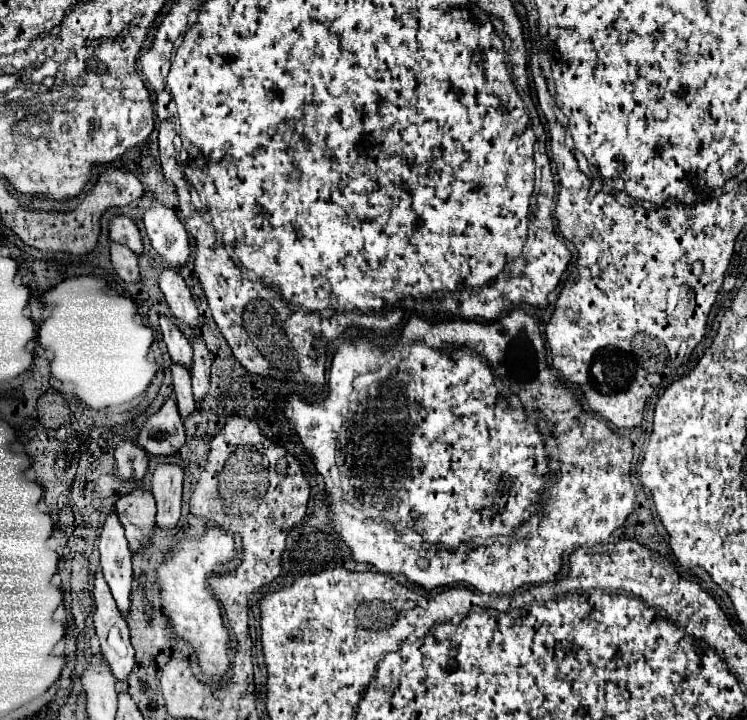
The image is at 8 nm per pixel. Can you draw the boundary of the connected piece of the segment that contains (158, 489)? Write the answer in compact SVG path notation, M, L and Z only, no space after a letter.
M158 464L152 474L152 494L156 498L156 524L174 528L180 520L184 468L178 464Z

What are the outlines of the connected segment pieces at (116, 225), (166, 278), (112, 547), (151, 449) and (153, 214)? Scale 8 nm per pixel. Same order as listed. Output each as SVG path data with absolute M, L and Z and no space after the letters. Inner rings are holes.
M122 214L112 216L112 220L108 222L108 232L110 232L110 240L132 248L136 254L142 252L140 230L128 216L122 216Z
M176 268L162 270L162 274L158 276L158 286L172 310L172 316L190 326L196 326L198 324L198 308L192 300L190 288L186 286L180 272Z
M116 510L106 516L100 534L100 568L102 574L112 590L112 596L126 616L130 606L130 584L132 584L132 562L130 562L130 548L124 538L124 528L118 520Z
M166 398L156 414L152 414L138 436L138 444L152 456L174 454L186 442L184 422L178 414L174 398Z
M154 202L144 218L146 234L154 246L154 250L164 256L172 266L182 266L190 254L190 240L184 224L178 220L176 212L164 206L162 202Z

